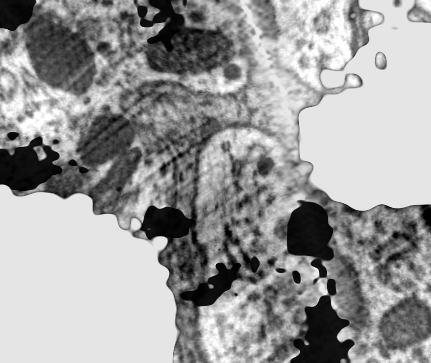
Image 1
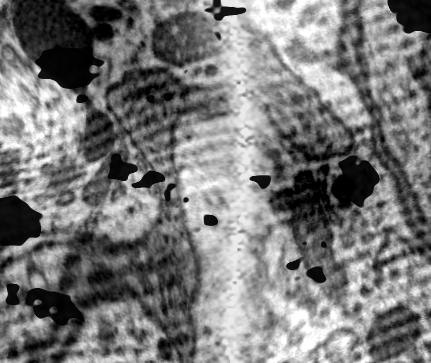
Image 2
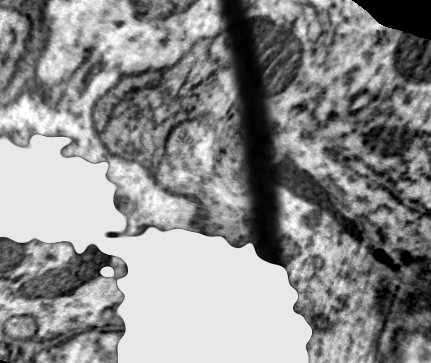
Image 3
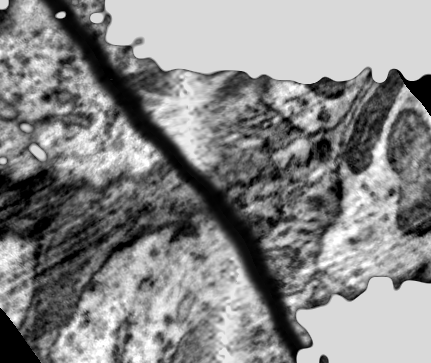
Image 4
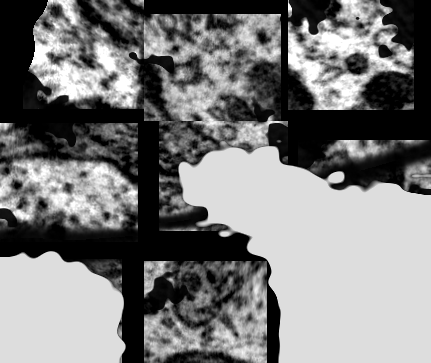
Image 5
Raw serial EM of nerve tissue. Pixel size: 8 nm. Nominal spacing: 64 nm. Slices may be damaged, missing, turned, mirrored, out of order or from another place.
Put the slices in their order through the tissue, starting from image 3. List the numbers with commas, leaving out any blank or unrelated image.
3, 4, 5, 1, 2

